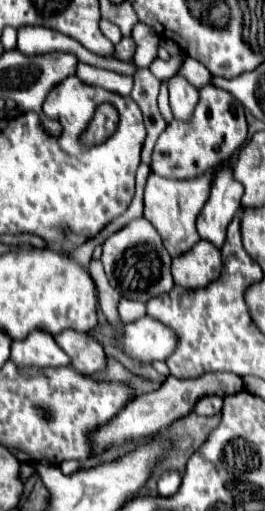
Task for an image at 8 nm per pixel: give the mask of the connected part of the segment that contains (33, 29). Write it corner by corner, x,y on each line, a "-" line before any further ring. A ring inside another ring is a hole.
26,26
18,30
18,50
22,54
48,54
48,52
72,52
74,56
78,56
78,60
100,66
100,68
108,68
108,70
116,70
122,74
136,74
136,66
132,62
122,62
118,58
102,58
96,56
92,52
88,52
84,46
80,46
74,38
68,38
60,32
42,28
42,26

